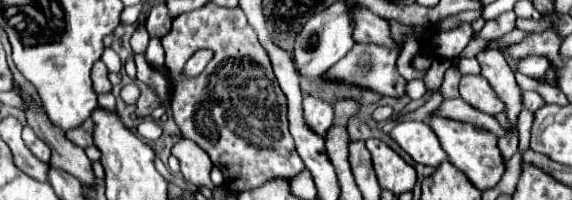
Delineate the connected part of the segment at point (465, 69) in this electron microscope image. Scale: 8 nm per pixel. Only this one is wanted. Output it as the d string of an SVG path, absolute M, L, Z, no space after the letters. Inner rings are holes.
M462 59L460 73L462 75L480 75L480 63L476 59Z

